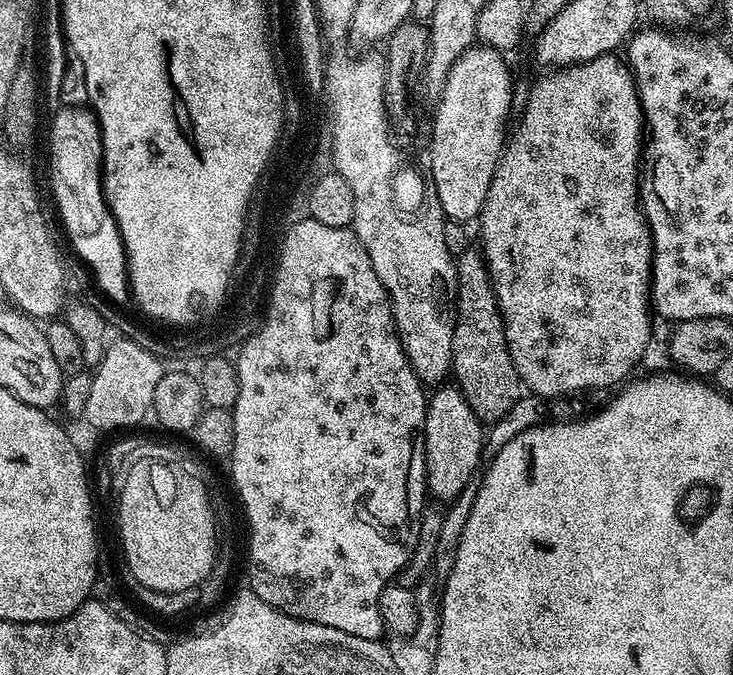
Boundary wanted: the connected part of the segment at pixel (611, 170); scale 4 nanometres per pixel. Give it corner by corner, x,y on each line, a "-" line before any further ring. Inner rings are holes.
616,54
599,56
585,64
574,64
571,68
549,71
549,76
542,77
536,85
527,89
528,100
519,113
520,125
504,145
500,162
494,170
494,178
490,182
490,190
486,190
486,202
478,217
480,240
484,243
482,255
488,265
488,273
496,291
496,301
504,319
504,333
510,358
514,362
516,373
520,375
521,385
531,395
541,398
568,396
571,392
584,392
587,388
615,389
633,375
632,367
643,358
644,351
648,348
648,339
652,336
652,232
644,218
644,209
640,206
642,141
646,136
646,125
632,73
628,71
627,63
618,57

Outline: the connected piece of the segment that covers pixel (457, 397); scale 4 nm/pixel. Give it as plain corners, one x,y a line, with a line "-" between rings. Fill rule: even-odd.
459,387
435,389
428,396
428,409
424,419
424,471
426,488
443,502
451,502
462,490
473,483
472,475
480,464
480,455
486,452
486,428
470,410
470,402

